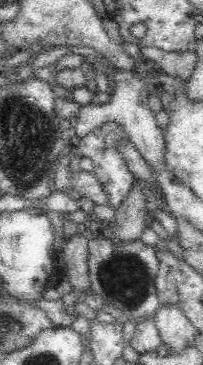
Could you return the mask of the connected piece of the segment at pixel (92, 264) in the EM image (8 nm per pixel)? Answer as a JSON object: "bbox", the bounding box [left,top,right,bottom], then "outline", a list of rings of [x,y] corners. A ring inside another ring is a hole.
{"bbox":[87,231,161,320],"outline":[[[98,231],[88,240],[87,278],[90,292],[101,296],[108,305],[124,311],[132,320],[151,319],[161,307],[161,297],[156,288],[158,269],[155,245],[149,245],[141,238],[116,241]]]}

